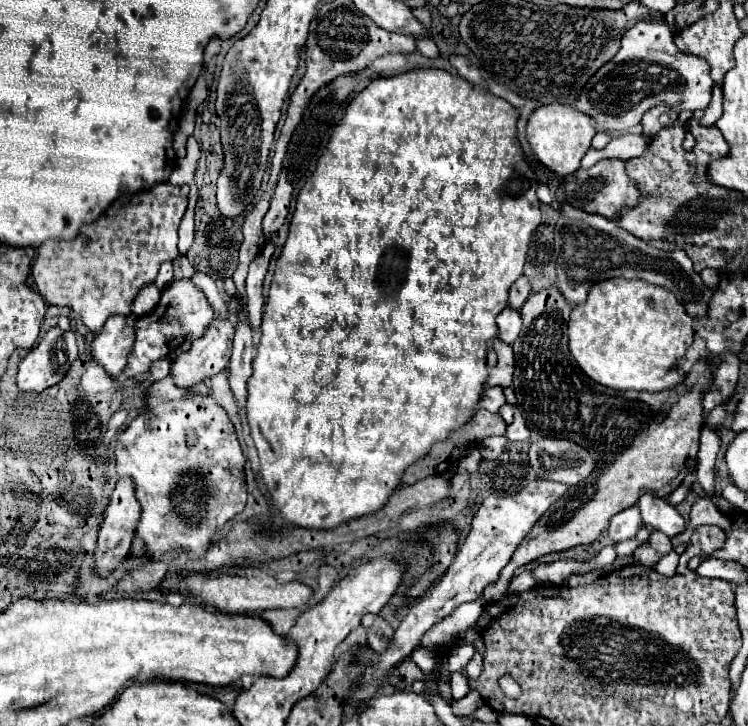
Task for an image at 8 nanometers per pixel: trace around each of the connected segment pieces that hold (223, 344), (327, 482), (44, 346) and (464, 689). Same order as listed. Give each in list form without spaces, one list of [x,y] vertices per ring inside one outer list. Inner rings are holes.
[[[213,318],[211,326],[205,330],[203,338],[191,344],[191,350],[181,354],[177,362],[171,364],[171,374],[179,386],[195,386],[197,382],[215,376],[227,368],[231,358],[233,326],[225,318]]]
[[[413,70],[391,78],[375,78],[347,106],[343,122],[335,128],[315,172],[297,196],[289,236],[277,258],[269,286],[261,324],[263,336],[253,360],[253,374],[247,382],[247,424],[259,454],[259,476],[265,482],[269,504],[275,506],[285,524],[295,522],[311,530],[331,530],[353,518],[375,514],[399,490],[401,478],[411,464],[423,460],[435,442],[447,440],[453,430],[473,420],[489,376],[487,350],[489,342],[497,336],[495,318],[507,306],[511,284],[523,274],[531,234],[541,224],[539,200],[535,196],[537,176],[521,156],[515,128],[517,116],[517,110],[507,100],[445,70]],[[515,174],[519,176],[519,186],[511,188],[517,184],[513,182]]]
[[[61,328],[47,330],[39,342],[21,358],[17,372],[19,390],[43,392],[45,388],[57,384],[77,358],[75,334]]]
[[[465,670],[453,672],[453,676],[451,676],[451,692],[453,692],[455,700],[463,698],[469,692],[469,684],[467,682],[469,682],[469,676],[467,676]]]

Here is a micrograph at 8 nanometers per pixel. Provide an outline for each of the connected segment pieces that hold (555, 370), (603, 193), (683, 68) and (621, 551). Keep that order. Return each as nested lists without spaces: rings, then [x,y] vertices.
[[[555,286],[539,290],[527,298],[527,302],[521,308],[523,330],[521,330],[519,338],[513,342],[513,350],[515,350],[513,388],[515,388],[515,396],[517,396],[517,406],[527,408],[527,424],[529,424],[529,430],[533,432],[533,438],[537,438],[537,436],[539,438],[543,438],[543,436],[565,438],[565,440],[569,438],[577,444],[587,444],[591,454],[597,454],[597,466],[589,478],[585,478],[583,482],[579,482],[575,486],[569,486],[567,494],[563,494],[563,498],[559,498],[559,502],[555,502],[555,506],[551,506],[551,510],[547,510],[532,528],[531,534],[519,544],[519,548],[515,550],[513,558],[503,568],[499,579],[488,585],[483,591],[483,597],[488,603],[497,602],[507,595],[509,580],[513,578],[513,572],[519,566],[529,564],[537,558],[551,554],[551,552],[561,552],[561,550],[573,548],[577,544],[589,544],[589,542],[597,540],[599,534],[603,530],[607,530],[609,520],[617,512],[637,504],[637,500],[647,492],[653,496],[659,496],[659,498],[669,496],[683,482],[683,478],[695,470],[699,436],[701,436],[701,430],[705,428],[705,424],[717,432],[717,430],[721,430],[721,424],[727,418],[725,402],[717,404],[709,414],[705,414],[705,410],[703,410],[703,396],[713,388],[713,366],[711,366],[711,362],[707,362],[707,358],[697,360],[689,372],[689,380],[695,380],[693,388],[689,388],[685,392],[661,392],[659,396],[649,394],[649,392],[617,392],[617,390],[601,386],[595,380],[591,380],[589,376],[585,376],[585,372],[577,366],[577,362],[571,356],[569,346],[567,346],[567,340],[569,340],[567,338],[567,318],[571,314],[571,310],[573,310],[573,306],[563,298],[563,294]]]
[[[605,158],[597,162],[589,170],[577,170],[575,174],[567,176],[563,182],[563,188],[557,190],[557,200],[563,204],[569,200],[573,206],[579,206],[581,210],[603,214],[607,218],[619,218],[623,210],[631,210],[639,204],[641,190],[635,186],[635,182],[627,176],[627,160],[617,160],[617,158]]]
[[[639,22],[637,26],[633,26],[631,30],[625,32],[625,36],[621,38],[621,48],[615,54],[615,58],[611,58],[607,64],[603,64],[583,86],[583,90],[577,98],[577,110],[589,114],[591,118],[601,120],[601,130],[627,132],[641,122],[645,112],[649,112],[651,108],[661,106],[661,104],[669,106],[677,114],[681,114],[681,112],[695,114],[695,112],[705,110],[709,104],[711,86],[713,86],[713,80],[709,76],[707,60],[681,52],[673,42],[673,34],[671,34],[667,22]]]
[[[639,536],[635,540],[626,540],[624,542],[619,542],[615,544],[615,550],[618,557],[628,557],[632,556],[637,546],[639,546]]]

